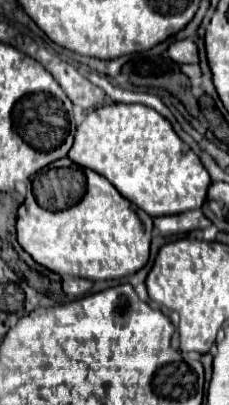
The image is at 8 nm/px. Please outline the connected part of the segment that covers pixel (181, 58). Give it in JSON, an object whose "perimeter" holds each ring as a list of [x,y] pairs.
{"perimeter":[[[178,39],[178,41],[170,43],[168,55],[176,63],[194,63],[194,57],[198,59],[198,49],[192,39]]]}

